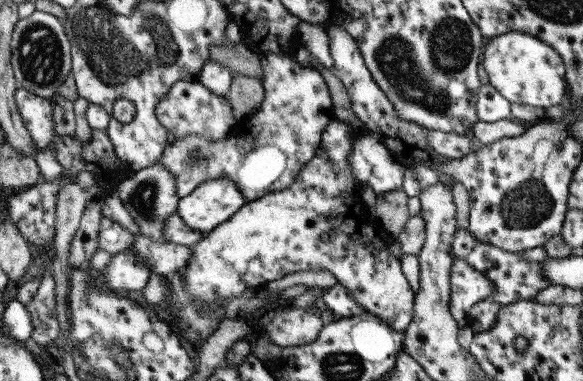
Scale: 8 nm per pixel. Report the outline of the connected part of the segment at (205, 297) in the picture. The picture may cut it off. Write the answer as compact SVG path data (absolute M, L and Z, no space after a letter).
M336 118L328 122L320 134L319 146L326 151L328 160L324 158L324 154L318 154L318 156L312 157L306 164L304 164L304 166L302 166L302 168L300 168L298 178L294 178L294 182L292 182L288 188L282 191L266 194L265 196L259 197L257 200L245 203L225 222L218 224L210 233L204 234L202 239L198 239L198 242L189 247L189 250L191 251L190 257L187 258L185 266L179 270L180 274L182 274L182 288L184 288L186 294L190 294L190 296L194 298L194 306L200 306L200 308L206 308L206 306L208 306L208 308L210 308L210 306L218 306L218 304L222 305L226 300L230 300L230 298L236 298L244 288L265 286L266 283L278 280L293 272L304 270L328 270L332 272L332 275L336 278L336 282L348 289L348 293L354 297L354 301L358 301L358 305L364 309L364 312L378 316L379 320L382 320L391 330L402 333L411 322L412 305L415 294L414 291L412 291L412 288L410 288L406 277L402 274L399 258L394 258L388 251L390 243L394 241L393 236L390 236L388 232L382 229L382 226L378 223L376 217L363 214L363 207L360 199L358 199L359 183L356 182L354 176L352 176L352 172L350 172L350 164L348 164L348 153L350 153L350 149L352 149L349 124Z

